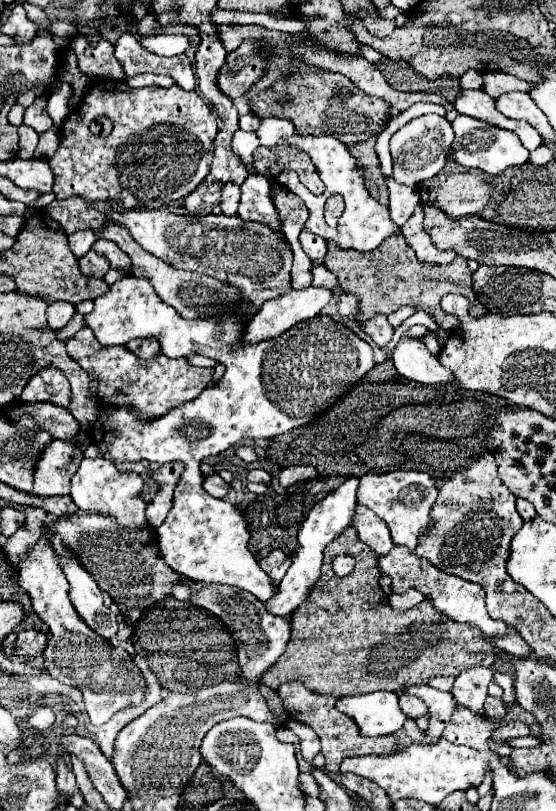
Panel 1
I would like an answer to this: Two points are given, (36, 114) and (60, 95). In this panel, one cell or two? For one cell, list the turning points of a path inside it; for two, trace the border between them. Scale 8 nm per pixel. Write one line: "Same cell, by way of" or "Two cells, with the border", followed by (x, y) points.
Two cells, with the border (48, 96), (46, 110), (48, 111), (50, 118), (52, 118), (53, 120), (54, 127)

